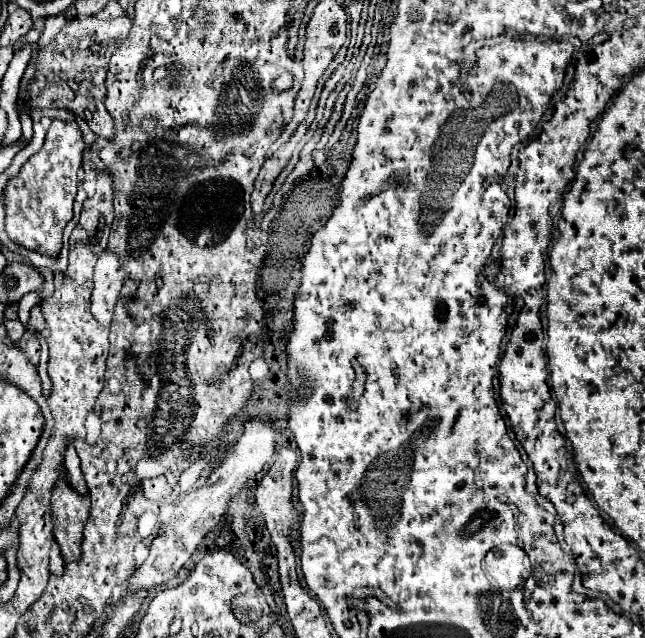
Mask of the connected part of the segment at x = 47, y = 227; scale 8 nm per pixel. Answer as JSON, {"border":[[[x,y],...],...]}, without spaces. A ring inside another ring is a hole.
{"border":[[[56,122],[46,132],[44,146],[32,154],[20,172],[8,180],[4,188],[4,226],[12,242],[38,250],[46,256],[58,256],[62,248],[62,230],[72,218],[72,204],[82,168],[84,140],[76,122]]]}

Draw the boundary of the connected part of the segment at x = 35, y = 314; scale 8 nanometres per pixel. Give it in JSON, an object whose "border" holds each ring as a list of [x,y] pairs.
{"border":[[[34,306],[32,310],[30,310],[30,320],[28,320],[28,328],[30,330],[44,330],[44,314],[42,314],[42,310],[40,310],[40,306]]]}

